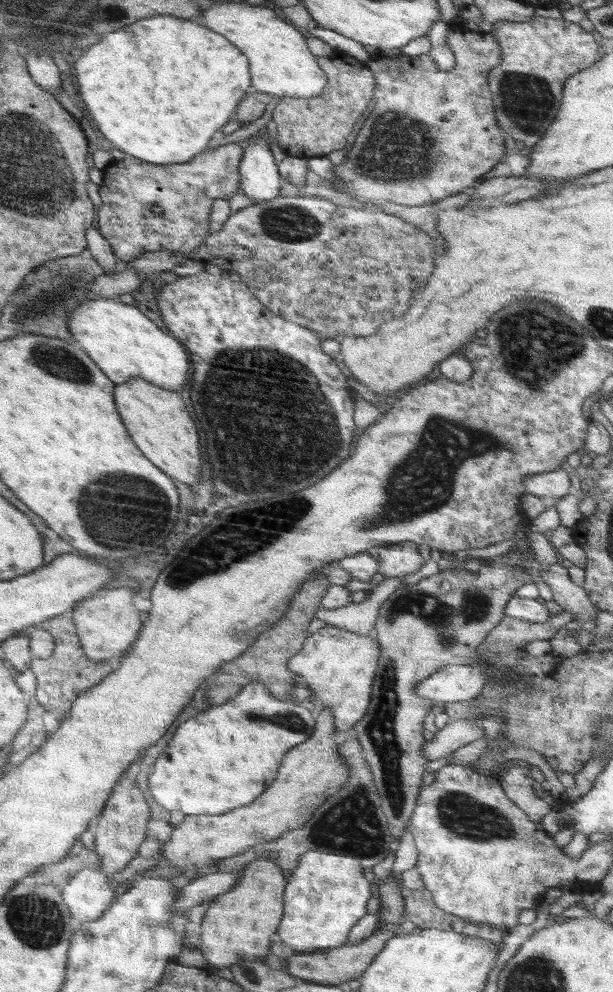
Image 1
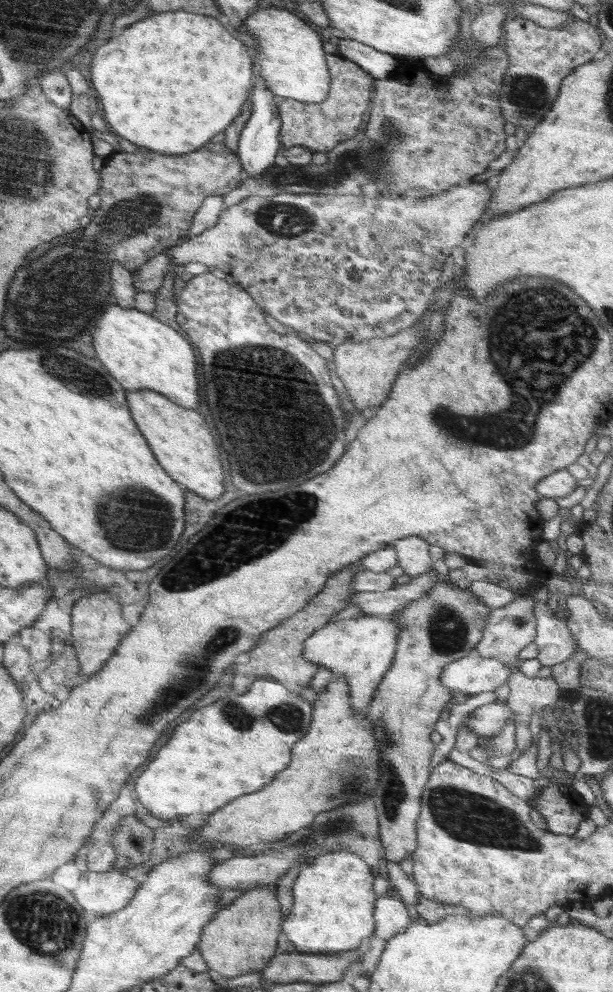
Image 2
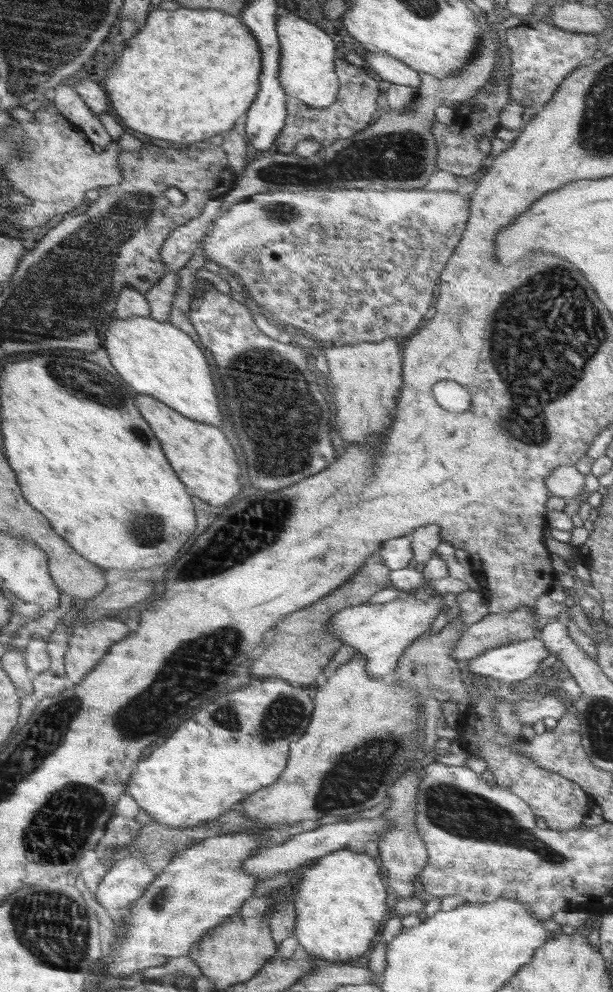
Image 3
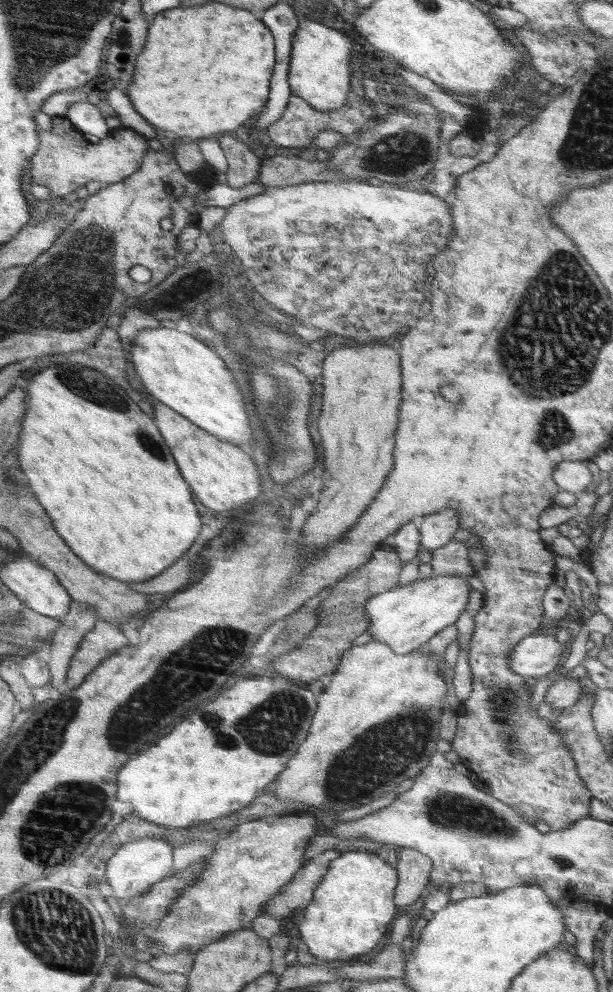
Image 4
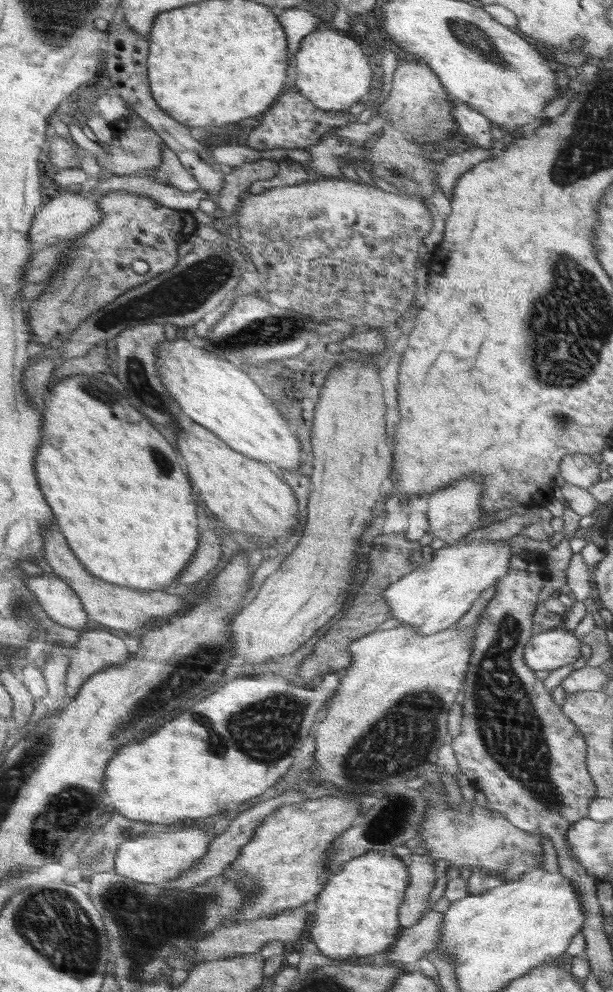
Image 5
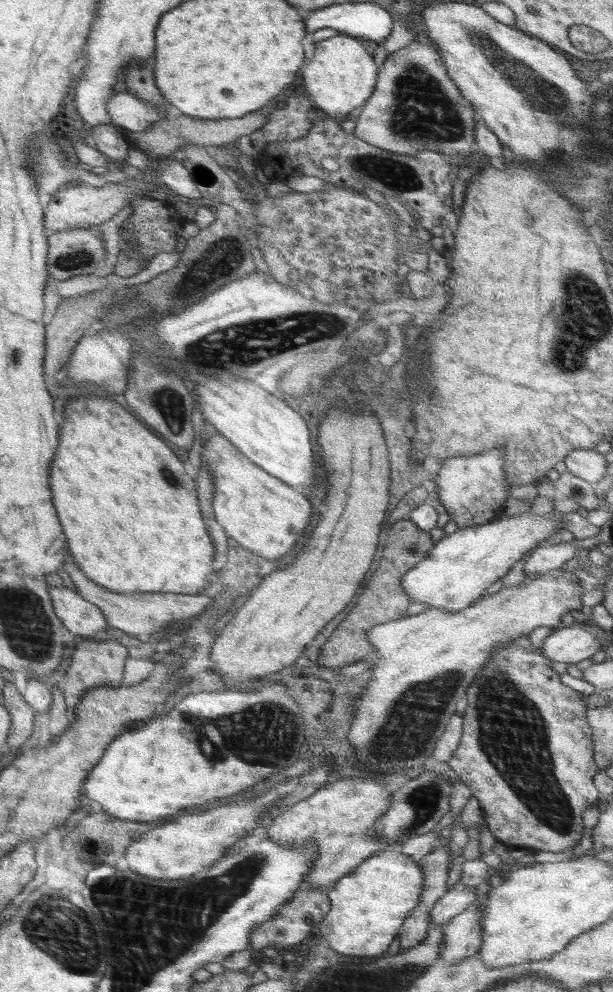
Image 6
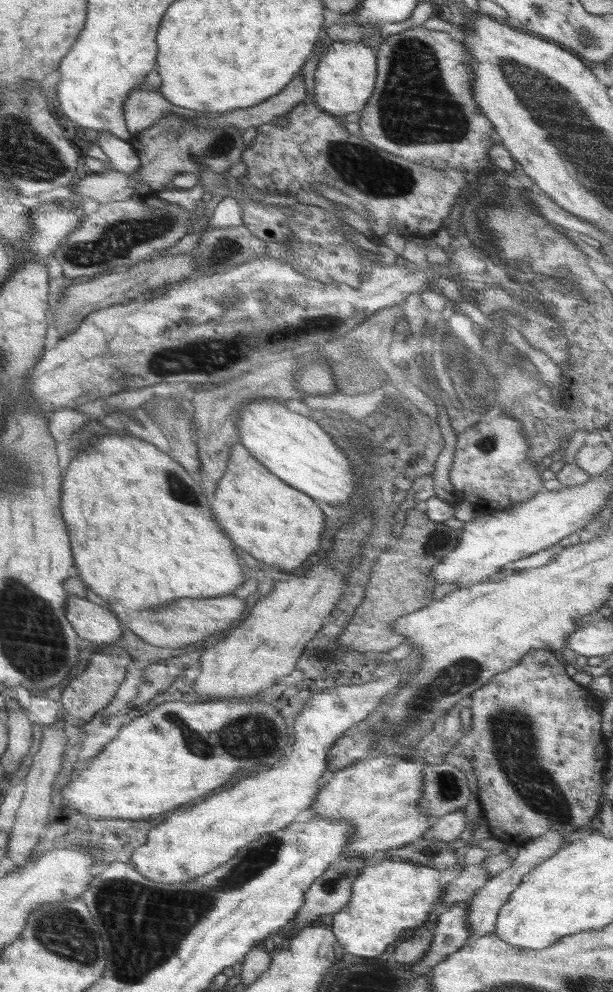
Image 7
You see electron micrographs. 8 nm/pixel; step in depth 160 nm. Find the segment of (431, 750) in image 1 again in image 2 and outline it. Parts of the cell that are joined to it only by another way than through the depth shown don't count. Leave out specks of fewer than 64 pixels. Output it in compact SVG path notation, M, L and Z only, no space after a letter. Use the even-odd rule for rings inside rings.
M494 701L477 708L467 726L479 738L485 738L498 734L507 722L514 723L514 711L508 705Z

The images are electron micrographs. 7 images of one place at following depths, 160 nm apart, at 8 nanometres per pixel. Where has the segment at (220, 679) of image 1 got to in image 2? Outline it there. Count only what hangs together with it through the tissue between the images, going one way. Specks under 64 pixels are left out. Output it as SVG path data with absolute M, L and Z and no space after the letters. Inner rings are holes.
M350 570L332 574L326 580L326 586L322 586L322 590L318 591L318 594L306 604L305 608L282 621L282 624L274 629L262 634L255 648L244 656L244 662L236 662L231 684L232 688L236 690L236 694L244 694L254 681L265 676L282 683L282 686L292 693L298 693L302 688L309 687L309 682L319 666L303 659L304 643L316 630L320 630L330 622L329 619L334 614L350 606L348 600L354 598L354 594L356 594L356 591L352 589L352 580L354 580L354 572L350 572Z

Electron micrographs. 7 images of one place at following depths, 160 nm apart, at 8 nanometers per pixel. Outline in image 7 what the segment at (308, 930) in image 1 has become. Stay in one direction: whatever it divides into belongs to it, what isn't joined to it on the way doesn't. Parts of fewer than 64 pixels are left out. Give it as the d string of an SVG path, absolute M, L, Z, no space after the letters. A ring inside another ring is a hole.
M380 860L375 865L364 867L352 882L349 902L332 916L332 932L346 952L366 958L380 956L388 948L388 944L392 944L404 930L416 929L428 922L432 904L440 901L443 891L440 888L438 869L410 861Z

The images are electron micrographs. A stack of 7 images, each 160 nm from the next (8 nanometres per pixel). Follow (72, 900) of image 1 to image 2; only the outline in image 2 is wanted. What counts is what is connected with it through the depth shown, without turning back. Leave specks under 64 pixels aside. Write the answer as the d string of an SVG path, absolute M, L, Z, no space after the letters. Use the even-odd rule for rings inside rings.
M88 871L81 876L72 894L91 918L124 909L140 886L136 878L124 876L122 871Z

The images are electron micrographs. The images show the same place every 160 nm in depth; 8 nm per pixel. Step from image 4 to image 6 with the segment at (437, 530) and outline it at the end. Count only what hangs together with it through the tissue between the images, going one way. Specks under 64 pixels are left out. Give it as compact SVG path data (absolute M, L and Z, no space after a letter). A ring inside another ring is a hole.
M491 448L474 456L455 456L445 459L434 480L438 492L438 500L450 520L456 522L458 529L474 526L478 522L491 522L491 514L498 510L509 497L511 484L502 470L505 452L503 448Z

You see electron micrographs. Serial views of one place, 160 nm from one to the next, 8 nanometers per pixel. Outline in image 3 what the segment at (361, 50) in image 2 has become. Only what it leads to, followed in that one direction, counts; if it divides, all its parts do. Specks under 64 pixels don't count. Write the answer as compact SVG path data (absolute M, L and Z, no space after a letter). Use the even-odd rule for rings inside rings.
M366 50L364 52L364 60L367 62L367 68L372 68L370 71L377 79L411 87L419 87L421 85L421 78L418 72L389 54L378 50L376 52L368 52Z

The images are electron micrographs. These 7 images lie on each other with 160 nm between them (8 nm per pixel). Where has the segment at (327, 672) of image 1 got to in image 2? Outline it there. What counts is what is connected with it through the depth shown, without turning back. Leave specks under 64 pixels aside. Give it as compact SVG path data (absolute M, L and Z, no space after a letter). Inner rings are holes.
M365 614L342 621L330 621L306 640L303 659L332 671L337 678L347 678L350 708L362 713L393 661L399 626L393 619L380 619L378 614Z

